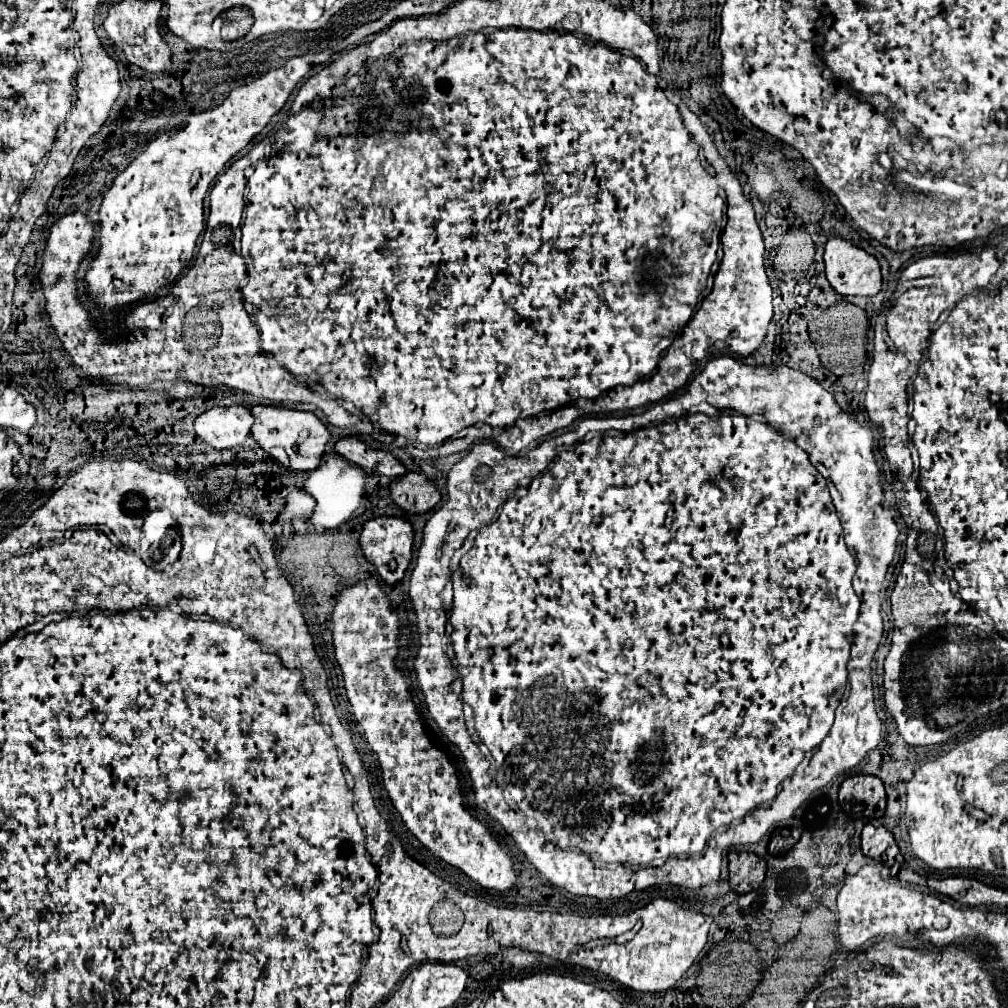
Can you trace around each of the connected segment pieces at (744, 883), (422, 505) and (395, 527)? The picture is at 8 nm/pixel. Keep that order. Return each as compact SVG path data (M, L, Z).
M729 853L729 885L743 895L761 885L765 879L765 859L755 853Z
M417 471L393 479L391 495L395 503L409 513L427 513L441 499L441 493L435 489L435 485Z
M375 517L369 519L361 531L361 549L365 557L377 567L379 577L387 585L395 585L403 579L411 555L413 555L413 527L403 517Z

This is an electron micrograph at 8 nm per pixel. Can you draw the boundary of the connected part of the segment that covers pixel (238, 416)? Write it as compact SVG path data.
M243 405L213 407L195 419L197 435L215 449L229 449L249 437L253 415Z

